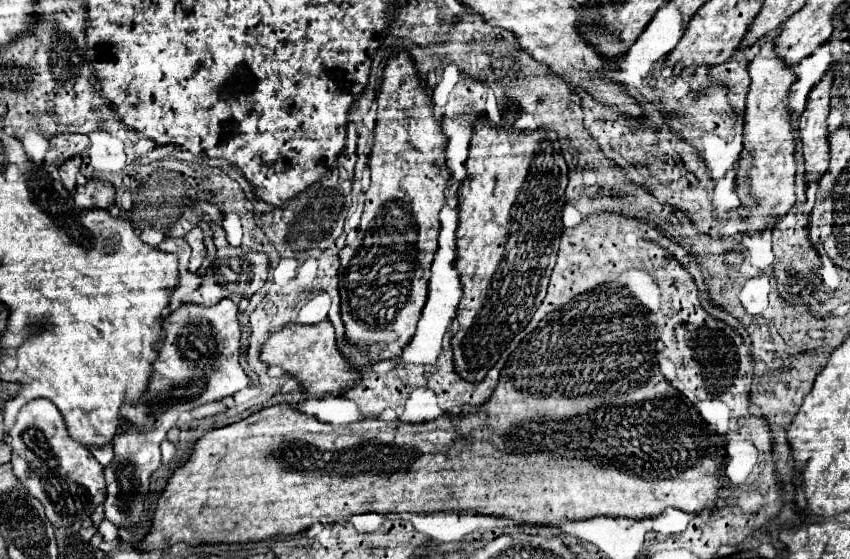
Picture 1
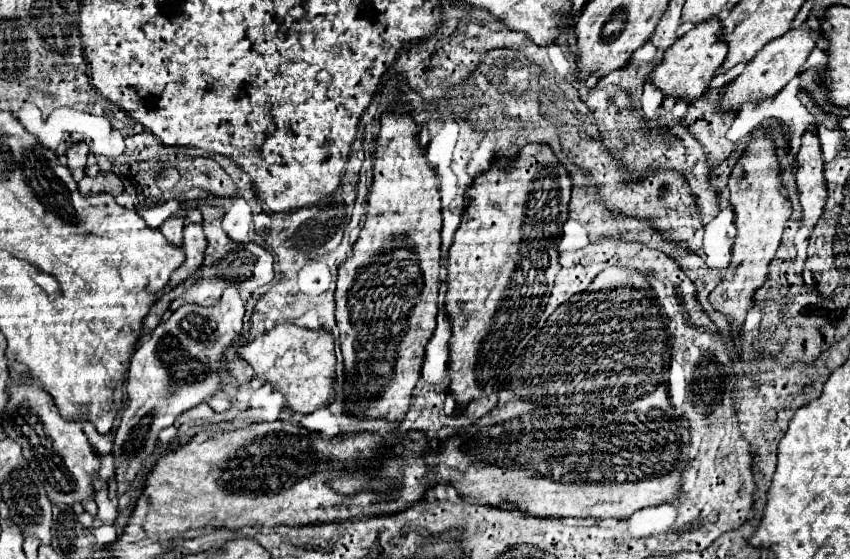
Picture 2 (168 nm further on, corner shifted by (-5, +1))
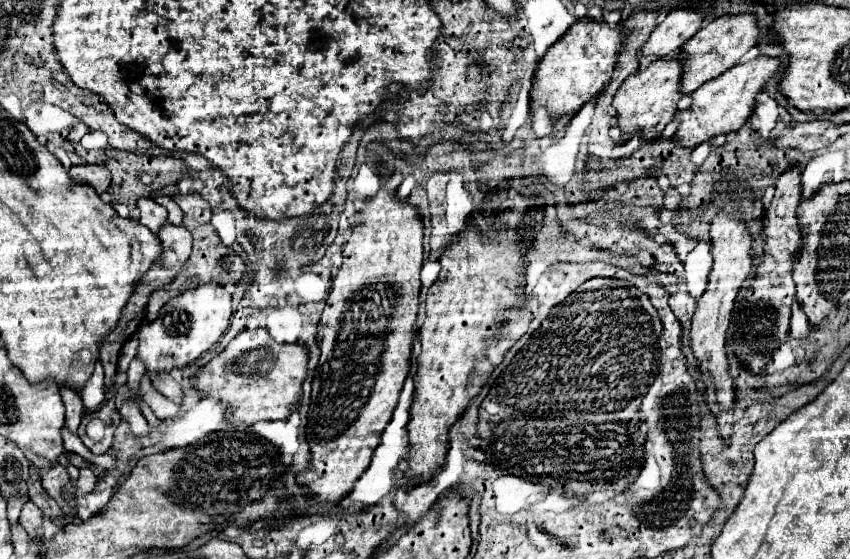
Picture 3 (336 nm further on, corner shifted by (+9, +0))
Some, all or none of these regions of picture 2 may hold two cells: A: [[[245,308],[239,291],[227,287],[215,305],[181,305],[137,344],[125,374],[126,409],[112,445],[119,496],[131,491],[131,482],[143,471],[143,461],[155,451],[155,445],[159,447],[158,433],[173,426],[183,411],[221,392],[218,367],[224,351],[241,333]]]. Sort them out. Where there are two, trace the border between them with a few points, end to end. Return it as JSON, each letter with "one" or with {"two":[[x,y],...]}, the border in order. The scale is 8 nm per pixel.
{"A":"one"}

